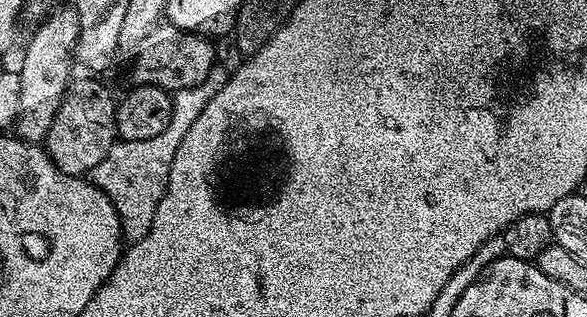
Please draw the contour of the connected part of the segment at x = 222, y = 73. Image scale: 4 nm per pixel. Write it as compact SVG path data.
M216 65L209 77L205 77L205 81L189 89L174 92L173 117L165 128L165 133L159 134L158 137L149 137L149 141L114 142L104 160L89 172L90 182L101 188L109 201L113 201L123 226L123 238L128 244L141 241L147 236L149 229L153 229L153 213L157 213L157 205L161 205L177 145L185 141L185 133L189 133L193 121L201 117L201 109L205 109L205 105L213 101L215 94L227 84L228 78L228 68Z

